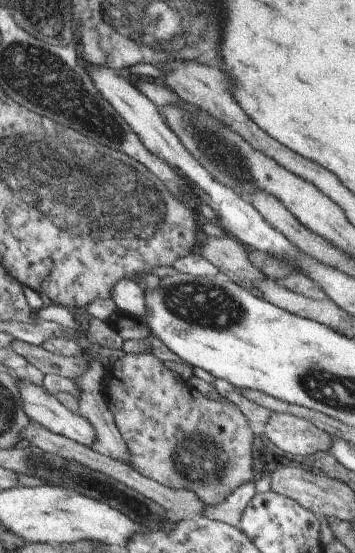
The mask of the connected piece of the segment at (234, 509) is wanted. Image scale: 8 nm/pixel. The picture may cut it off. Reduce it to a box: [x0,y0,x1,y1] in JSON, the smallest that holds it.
[203,480,255,526]

